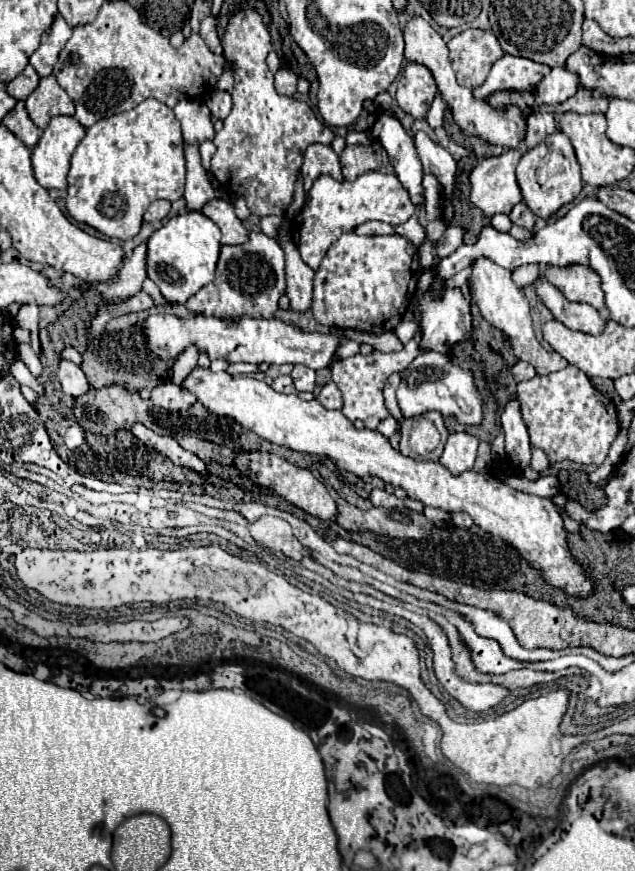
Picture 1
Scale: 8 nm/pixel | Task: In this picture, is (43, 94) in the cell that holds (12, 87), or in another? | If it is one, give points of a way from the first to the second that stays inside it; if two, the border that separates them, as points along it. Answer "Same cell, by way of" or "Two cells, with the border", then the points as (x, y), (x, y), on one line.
Two cells, with the border (25, 102), (25, 100), (30, 96), (30, 93), (32, 93), (32, 91), (34, 91), (34, 89), (36, 89), (36, 87), (39, 85), (41, 78)

